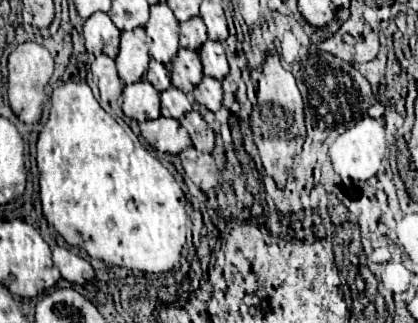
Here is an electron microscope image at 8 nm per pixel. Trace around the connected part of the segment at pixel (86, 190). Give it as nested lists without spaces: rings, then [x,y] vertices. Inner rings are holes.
[[[64,83],[60,87],[54,89],[52,97],[52,107],[50,107],[50,117],[44,125],[44,129],[40,131],[38,137],[38,169],[40,169],[40,199],[42,199],[42,207],[44,207],[44,217],[46,221],[66,239],[68,245],[80,247],[84,249],[90,257],[104,261],[106,265],[112,267],[126,267],[126,269],[136,269],[136,271],[146,271],[146,273],[162,273],[162,271],[170,271],[178,259],[180,259],[180,251],[186,243],[186,209],[184,209],[184,193],[180,189],[180,185],[176,183],[176,179],[172,177],[172,173],[154,157],[150,155],[150,151],[138,143],[136,137],[130,137],[122,125],[118,125],[94,99],[92,89],[88,87],[88,83]]]

